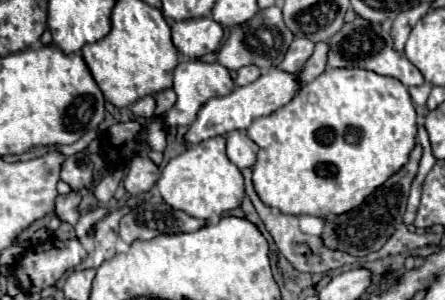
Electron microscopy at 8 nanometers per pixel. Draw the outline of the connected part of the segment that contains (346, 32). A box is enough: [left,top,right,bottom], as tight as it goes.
[326,16,424,86]

